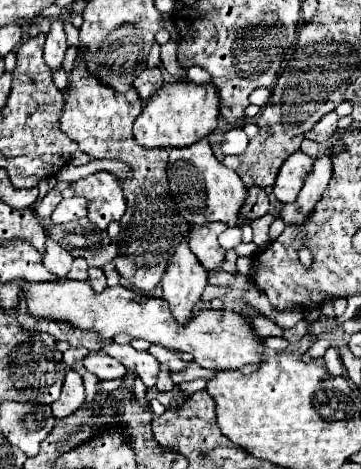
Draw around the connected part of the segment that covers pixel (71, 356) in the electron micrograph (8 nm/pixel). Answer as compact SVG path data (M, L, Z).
M69 348L69 350L63 354L63 362L65 362L67 368L69 368L69 366L75 364L75 362L83 362L85 354L87 354L85 348Z

